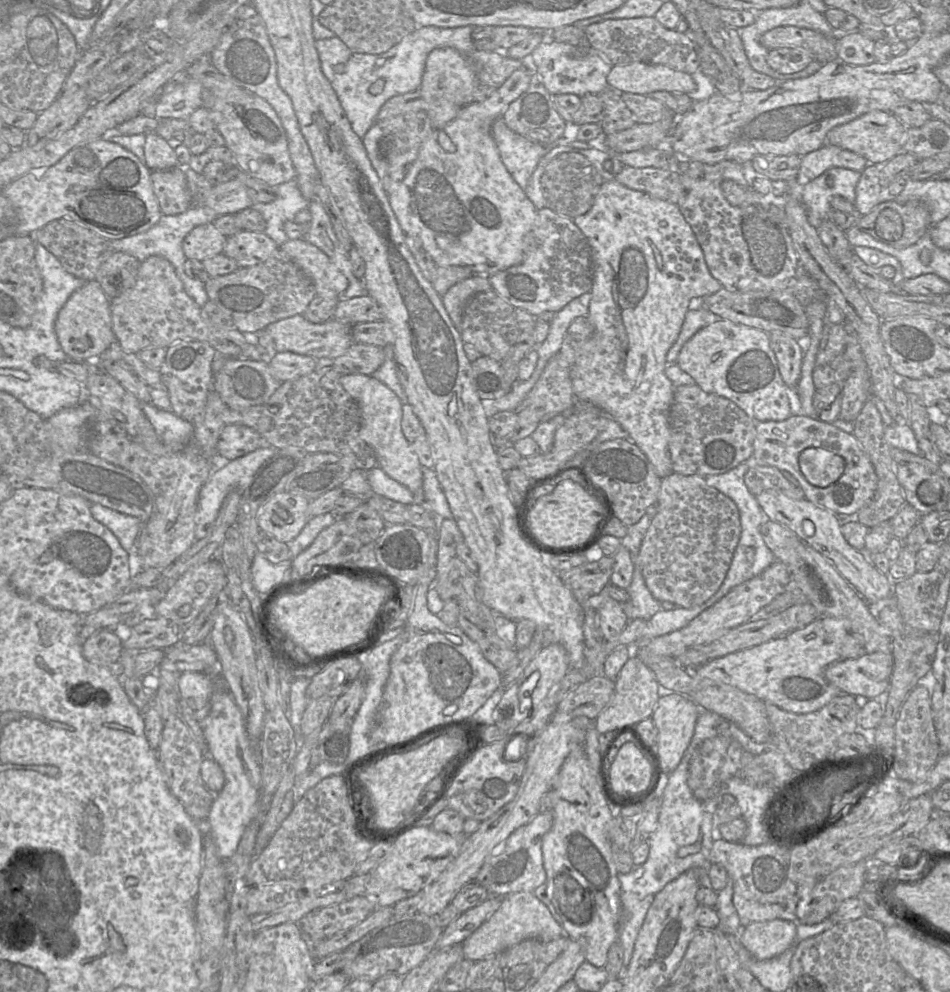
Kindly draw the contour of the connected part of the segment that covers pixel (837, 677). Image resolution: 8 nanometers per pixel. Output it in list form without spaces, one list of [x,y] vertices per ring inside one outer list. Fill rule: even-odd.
[[[891,652],[866,653],[827,665],[824,676],[840,693],[861,695],[868,699],[886,692],[894,667]]]

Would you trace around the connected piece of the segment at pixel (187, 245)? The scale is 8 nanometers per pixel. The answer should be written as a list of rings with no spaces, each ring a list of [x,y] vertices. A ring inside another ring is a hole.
[[[214,223],[195,227],[183,240],[183,251],[186,258],[203,261],[223,253],[227,237]]]

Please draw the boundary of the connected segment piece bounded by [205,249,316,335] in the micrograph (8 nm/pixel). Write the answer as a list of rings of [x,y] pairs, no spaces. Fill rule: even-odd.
[[[280,249],[263,263],[239,267],[230,274],[210,277],[205,283],[205,290],[209,300],[227,313],[235,329],[244,335],[253,335],[281,319],[302,315],[316,296],[313,281]]]

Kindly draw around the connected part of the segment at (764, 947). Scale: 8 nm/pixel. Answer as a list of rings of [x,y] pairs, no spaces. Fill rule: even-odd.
[[[783,919],[752,922],[742,927],[739,942],[757,960],[779,956],[795,941],[798,925]]]

